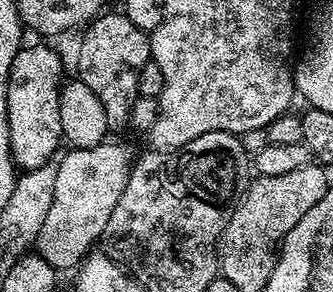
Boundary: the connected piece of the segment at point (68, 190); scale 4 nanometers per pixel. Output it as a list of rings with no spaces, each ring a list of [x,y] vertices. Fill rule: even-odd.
[[[109,139],[102,140],[101,144],[95,147],[87,147],[86,149],[70,148],[64,154],[62,162],[59,163],[59,173],[55,182],[55,191],[52,196],[51,208],[48,210],[47,219],[43,222],[42,230],[39,231],[38,239],[35,244],[36,252],[40,253],[43,259],[47,259],[47,263],[51,263],[54,269],[64,271],[64,269],[72,270],[94,248],[93,245],[102,240],[105,235],[105,228],[107,227],[107,219],[111,219],[111,211],[115,211],[115,203],[119,203],[119,195],[123,195],[123,191],[127,187],[127,179],[130,171],[133,170],[133,163],[135,160],[135,153],[132,153],[125,145],[120,145],[117,141],[109,141]]]

